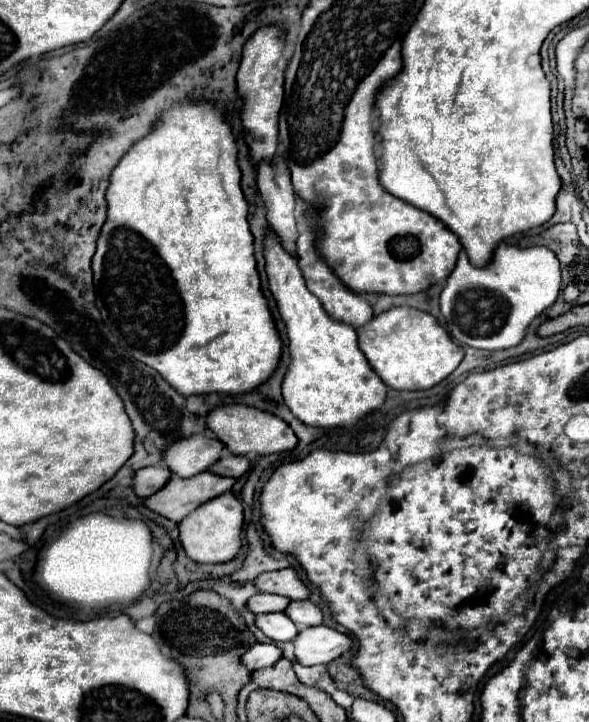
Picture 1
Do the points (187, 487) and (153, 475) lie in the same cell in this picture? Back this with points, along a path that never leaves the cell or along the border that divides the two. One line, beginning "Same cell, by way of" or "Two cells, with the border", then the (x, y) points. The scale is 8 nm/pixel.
Two cells, with the border (144, 499), (148, 499), (152, 494), (156, 494), (158, 490), (164, 489), (164, 486), (166, 486), (173, 475)

